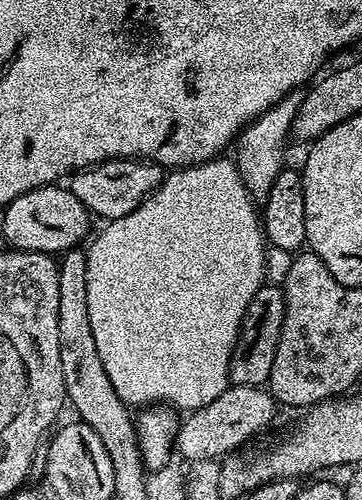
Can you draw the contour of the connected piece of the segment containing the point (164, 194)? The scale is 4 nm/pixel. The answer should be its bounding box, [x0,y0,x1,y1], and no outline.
[87,155,267,411]

